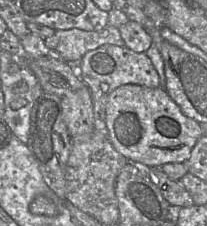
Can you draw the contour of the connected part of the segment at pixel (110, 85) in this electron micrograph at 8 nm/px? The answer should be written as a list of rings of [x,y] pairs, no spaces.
[[[104,44],[87,52],[80,60],[80,77],[88,86],[93,102],[94,129],[108,135],[106,102],[109,94],[125,84],[137,84],[149,88],[160,86],[159,75],[150,58],[144,52],[135,52],[126,46]]]

